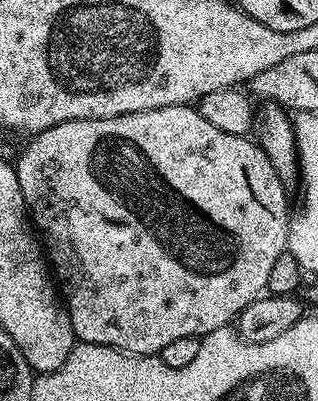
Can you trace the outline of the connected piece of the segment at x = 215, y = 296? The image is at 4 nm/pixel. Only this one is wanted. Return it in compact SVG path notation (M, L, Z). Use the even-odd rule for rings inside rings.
M177 104L103 120L60 122L31 140L34 141L16 159L18 181L27 213L44 245L53 279L70 314L75 341L120 348L132 356L157 356L173 340L189 336L201 338L225 329L229 320L230 323L237 321L241 312L266 292L268 273L276 258L286 251L292 208L286 205L287 185L276 174L261 144L249 135L224 134L224 130L212 126L208 118L199 114L197 107Z

